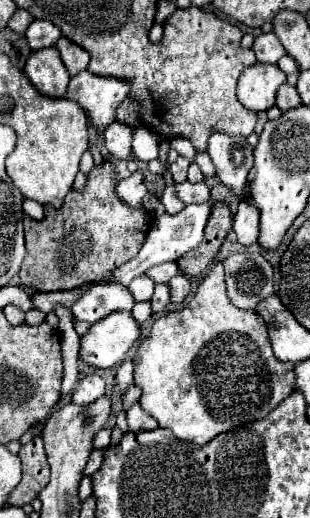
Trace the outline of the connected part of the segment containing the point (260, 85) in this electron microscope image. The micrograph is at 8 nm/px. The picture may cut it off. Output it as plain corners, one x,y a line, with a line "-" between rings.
253,64
239,76
237,98
253,112
269,110
275,104
275,92
281,84
285,84
285,74
277,64

